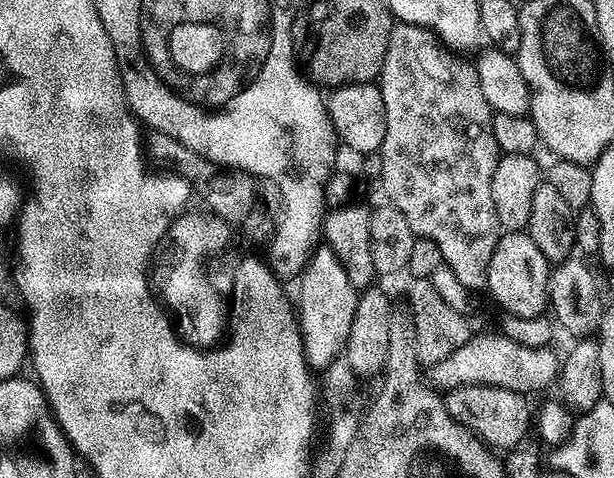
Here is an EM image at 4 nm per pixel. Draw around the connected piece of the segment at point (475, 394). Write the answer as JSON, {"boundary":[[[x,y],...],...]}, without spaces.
{"boundary":[[[465,385],[449,390],[445,394],[446,410],[452,419],[489,445],[495,451],[509,451],[516,448],[521,441],[527,440],[532,429],[532,405],[525,396],[504,387],[491,385]]]}

